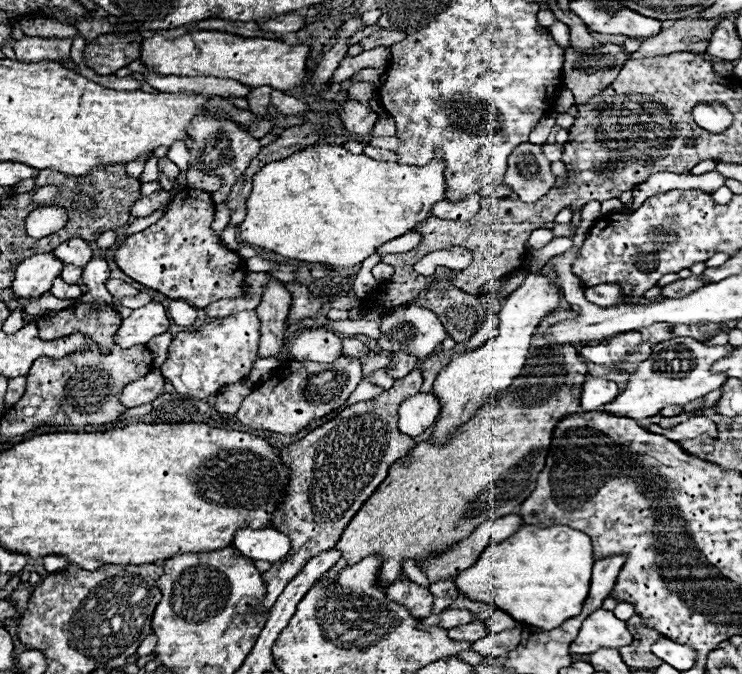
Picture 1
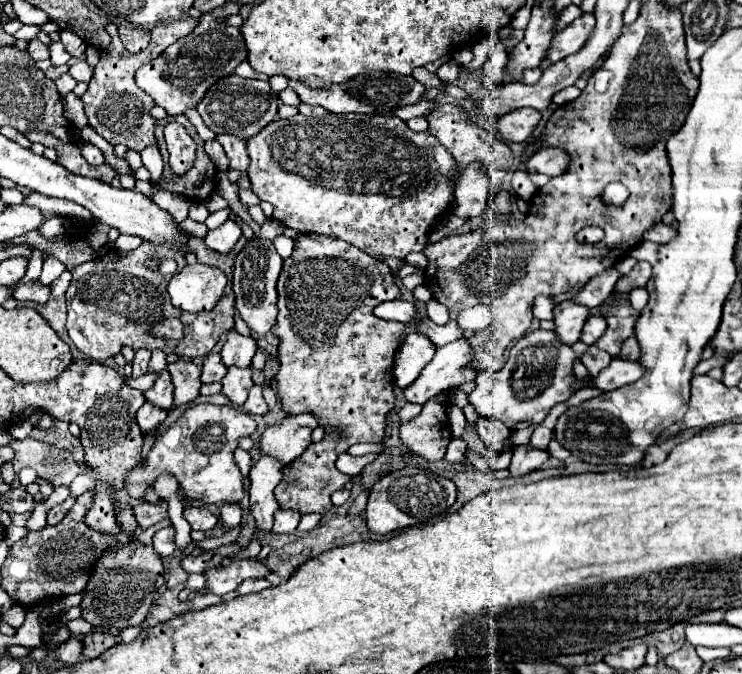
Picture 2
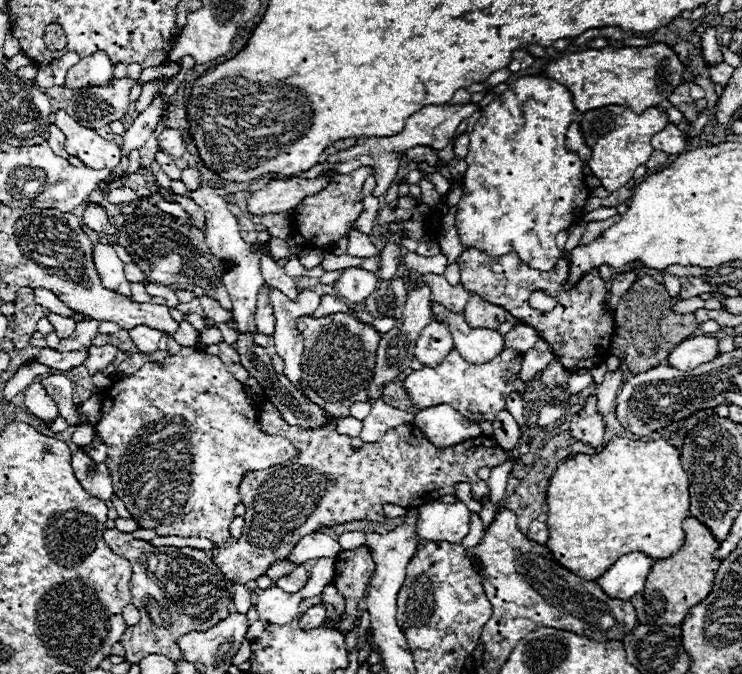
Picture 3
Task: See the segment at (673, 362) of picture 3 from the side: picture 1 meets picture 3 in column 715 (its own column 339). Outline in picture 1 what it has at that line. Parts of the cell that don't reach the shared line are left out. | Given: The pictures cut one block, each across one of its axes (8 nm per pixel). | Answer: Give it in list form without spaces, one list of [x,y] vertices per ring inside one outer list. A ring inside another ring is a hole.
[[[324,328],[304,330],[290,346],[290,358],[312,362],[334,362],[342,352],[342,338]]]

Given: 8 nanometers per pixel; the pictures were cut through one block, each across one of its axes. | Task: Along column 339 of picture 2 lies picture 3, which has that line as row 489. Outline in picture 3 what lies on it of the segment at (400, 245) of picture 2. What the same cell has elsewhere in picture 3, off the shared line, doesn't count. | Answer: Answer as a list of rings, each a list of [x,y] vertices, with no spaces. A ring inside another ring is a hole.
[[[182,348],[178,354],[162,360],[162,366],[156,366],[152,362],[144,364],[136,374],[126,376],[116,380],[108,390],[102,392],[102,420],[96,426],[98,436],[104,440],[104,444],[108,444],[108,460],[106,466],[110,470],[112,476],[112,484],[114,484],[114,494],[126,504],[128,512],[132,514],[132,518],[142,526],[142,528],[150,528],[154,530],[158,536],[184,536],[184,538],[208,538],[212,540],[216,546],[222,546],[228,542],[230,538],[230,524],[236,518],[234,516],[234,506],[240,502],[238,496],[238,486],[244,478],[246,472],[252,470],[264,470],[276,464],[282,464],[286,460],[290,460],[292,456],[296,456],[296,448],[284,440],[282,436],[268,436],[260,430],[258,418],[256,418],[256,410],[254,404],[250,402],[250,398],[246,396],[244,386],[226,370],[226,366],[220,362],[218,356],[206,354],[204,350],[198,348]]]

